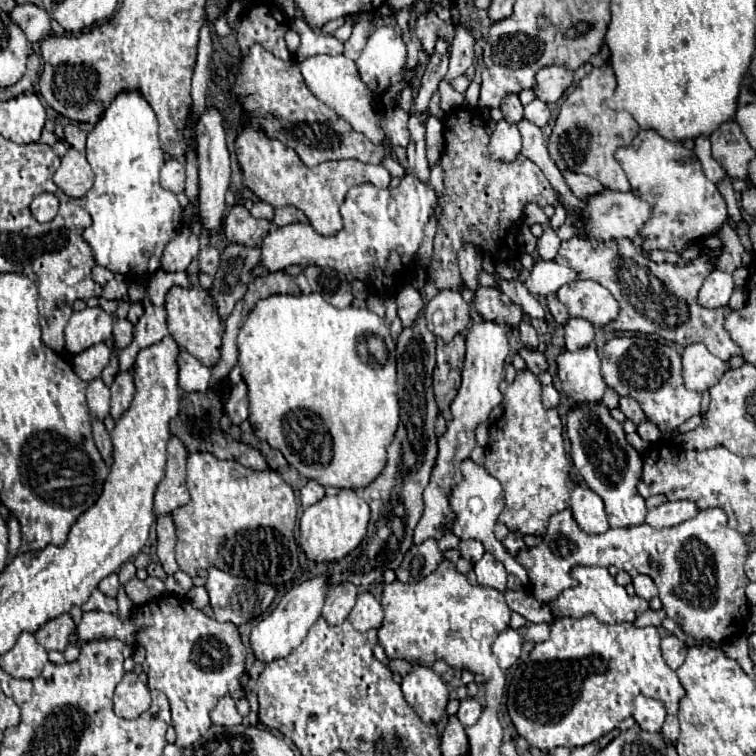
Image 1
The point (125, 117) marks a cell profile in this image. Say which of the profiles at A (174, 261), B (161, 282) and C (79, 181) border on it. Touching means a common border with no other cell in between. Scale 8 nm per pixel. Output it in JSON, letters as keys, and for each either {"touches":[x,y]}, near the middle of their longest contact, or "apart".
{"A":{"touches":[166,244]},"B":{"touches":[154,272]},"C":{"touches":[92,171]}}

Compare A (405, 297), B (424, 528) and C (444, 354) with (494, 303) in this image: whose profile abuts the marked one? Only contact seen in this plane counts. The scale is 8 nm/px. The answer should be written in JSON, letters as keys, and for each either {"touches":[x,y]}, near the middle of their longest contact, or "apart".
{"A":"apart","B":{"touches":[500,322]},"C":"apart"}

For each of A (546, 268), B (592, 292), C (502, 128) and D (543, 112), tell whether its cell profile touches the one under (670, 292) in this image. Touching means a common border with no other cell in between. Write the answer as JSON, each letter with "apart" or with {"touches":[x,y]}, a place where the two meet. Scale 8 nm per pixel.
{"A":{"touches":[566,266]},"B":{"touches":[609,292]},"C":{"touches":[520,137]},"D":{"touches":[533,123]}}

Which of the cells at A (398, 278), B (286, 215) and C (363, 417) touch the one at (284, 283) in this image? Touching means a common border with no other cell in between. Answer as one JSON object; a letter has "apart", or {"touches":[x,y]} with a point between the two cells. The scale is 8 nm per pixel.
{"A":{"touches":[276,270]},"B":"apart","C":{"touches":[270,296]}}

